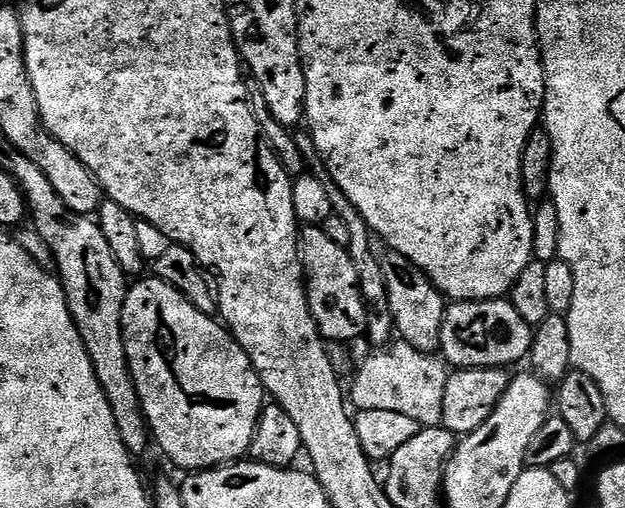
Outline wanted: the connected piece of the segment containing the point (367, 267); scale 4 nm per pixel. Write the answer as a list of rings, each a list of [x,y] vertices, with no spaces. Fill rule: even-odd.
[[[302,130],[302,133],[297,133],[294,136],[294,141],[304,158],[304,162],[312,169],[312,175],[320,178],[320,182],[324,182],[324,186],[328,189],[328,198],[332,198],[334,215],[346,223],[348,230],[352,230],[352,242],[348,251],[358,271],[360,290],[366,303],[368,322],[366,323],[365,339],[374,346],[389,345],[392,340],[390,336],[395,335],[394,319],[392,318],[392,310],[388,306],[388,286],[384,282],[381,259],[377,255],[374,257],[374,252],[370,249],[370,240],[372,241],[370,227],[366,225],[364,218],[360,218],[360,210],[356,210],[356,206],[352,206],[352,202],[348,202],[348,198],[340,190],[340,186],[336,186],[336,182],[330,177],[330,172],[323,164],[322,155],[316,150],[316,142],[311,138],[309,131]]]

